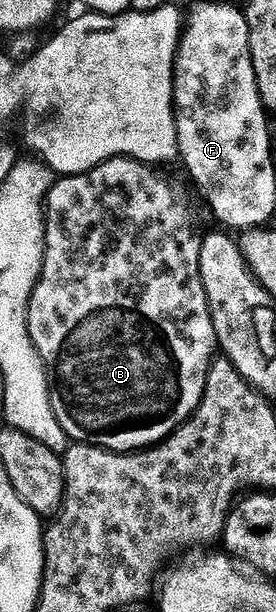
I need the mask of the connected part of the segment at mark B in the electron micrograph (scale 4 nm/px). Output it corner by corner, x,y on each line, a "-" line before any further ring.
111,157
90,171
73,177
60,177
55,182
46,202
44,266
28,308
28,334
48,370
48,394
52,396
52,410
58,423
62,423
62,431
66,431
69,442
96,445
112,453
138,453
141,449
151,449
186,424
202,403
208,372
218,353
214,323
211,322
199,267
201,234
192,230
192,209
188,206
187,195
174,182
156,173
153,166
135,161
133,157

